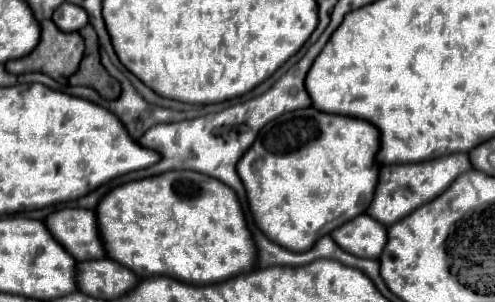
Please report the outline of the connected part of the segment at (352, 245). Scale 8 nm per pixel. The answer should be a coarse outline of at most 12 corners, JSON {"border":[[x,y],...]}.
{"border":[[360,214],[330,232],[342,250],[378,258],[386,226]]}

